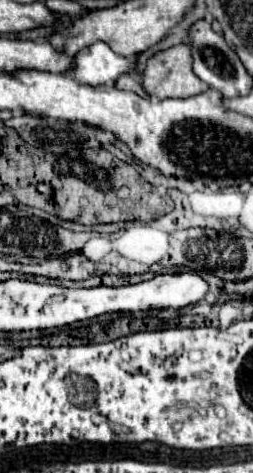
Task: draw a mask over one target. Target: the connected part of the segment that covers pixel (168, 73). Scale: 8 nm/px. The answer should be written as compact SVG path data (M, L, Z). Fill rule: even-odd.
M178 44L148 60L144 72L144 90L156 98L190 98L206 92L210 86L192 72L190 44Z

